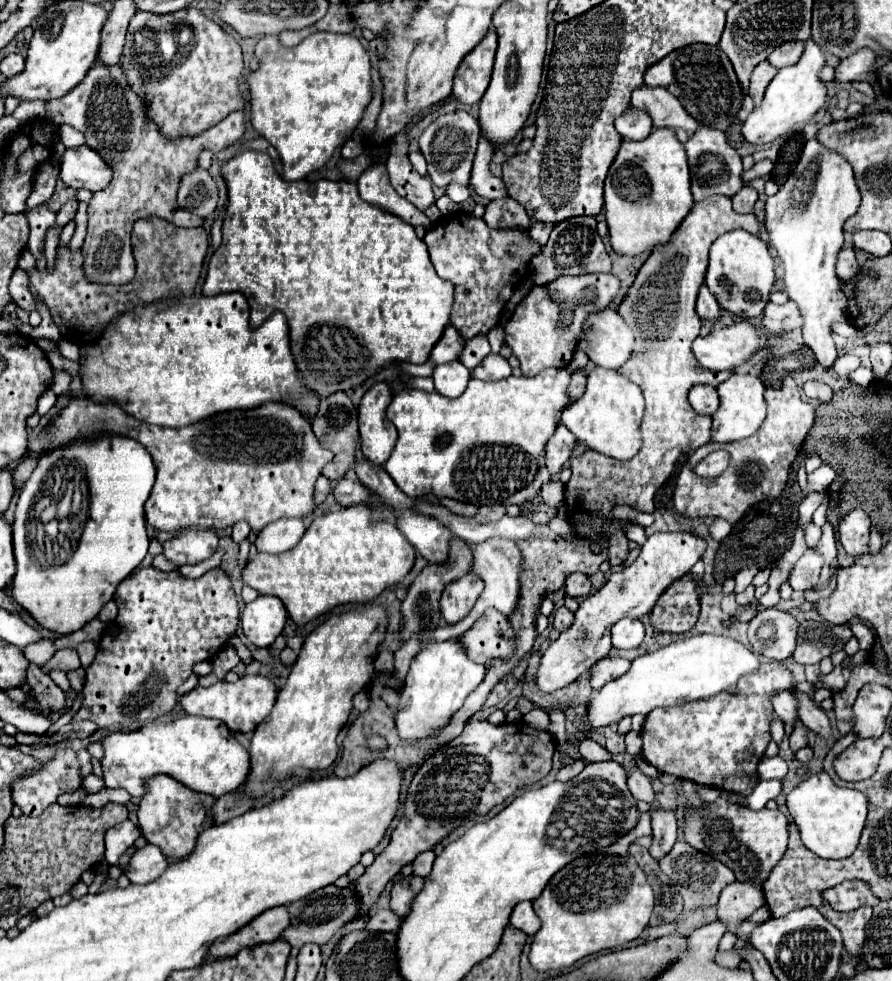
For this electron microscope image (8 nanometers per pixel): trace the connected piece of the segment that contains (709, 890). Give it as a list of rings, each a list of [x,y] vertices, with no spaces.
[[[678,840],[674,844],[674,848],[658,860],[658,864],[660,864],[660,870],[676,884],[676,888],[684,900],[684,910],[694,908],[694,906],[716,906],[720,892],[736,880],[734,872],[730,868],[726,868],[722,862],[716,862],[708,854],[698,852],[684,840]]]

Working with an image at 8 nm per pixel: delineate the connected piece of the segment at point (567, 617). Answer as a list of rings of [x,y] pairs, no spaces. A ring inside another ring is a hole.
[[[562,606],[562,608],[558,608],[558,610],[554,612],[554,622],[552,622],[552,626],[562,632],[564,628],[568,628],[568,624],[572,624],[572,616],[574,616],[574,614],[572,614],[568,608]]]

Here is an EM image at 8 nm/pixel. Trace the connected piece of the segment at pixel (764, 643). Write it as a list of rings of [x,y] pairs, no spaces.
[[[778,608],[760,610],[748,624],[748,640],[752,650],[768,660],[782,662],[796,648],[798,622]]]

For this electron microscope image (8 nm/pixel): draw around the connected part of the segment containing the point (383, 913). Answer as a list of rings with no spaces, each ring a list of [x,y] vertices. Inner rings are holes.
[[[378,910],[374,916],[370,916],[366,930],[370,932],[396,932],[402,924],[402,918],[396,916],[392,910]]]

